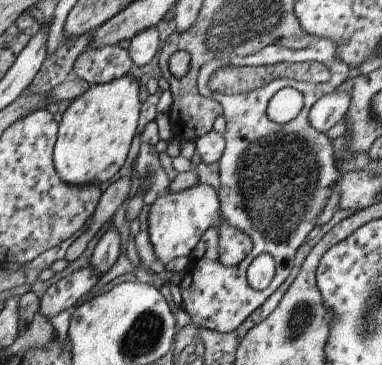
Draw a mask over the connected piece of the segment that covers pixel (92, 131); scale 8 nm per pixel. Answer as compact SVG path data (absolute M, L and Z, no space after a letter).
M126 74L121 76L119 79L112 79L110 82L102 84L91 84L82 95L76 97L65 112L62 115L62 121L59 123L57 132L57 141L55 142L55 149L53 150L53 163L59 177L68 184L73 185L85 185L88 183L94 183L100 186L105 180L110 180L119 170L120 167L125 163L126 157L129 153L129 148L132 144L137 141L138 135L136 133L136 126L138 126L138 115L140 114L140 106L142 104L140 96L139 82L130 75Z

